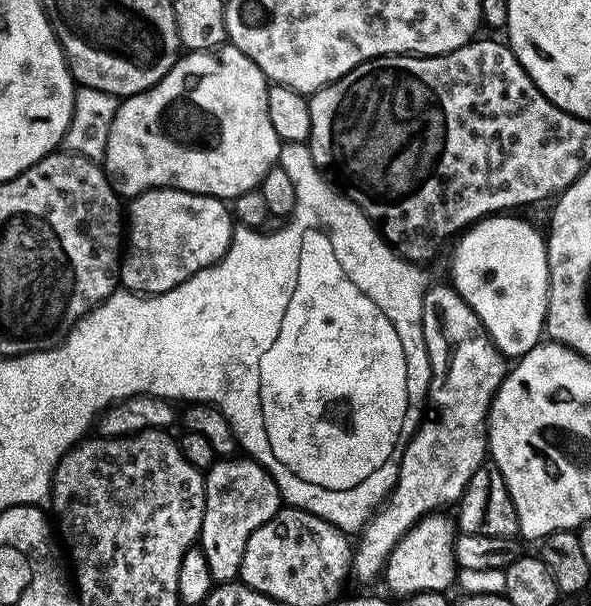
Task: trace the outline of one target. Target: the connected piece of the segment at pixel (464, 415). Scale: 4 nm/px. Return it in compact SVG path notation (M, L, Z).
M448 282L437 283L428 286L425 291L423 299L423 313L421 314L421 328L423 329L424 345L428 353L429 361L429 389L427 392L427 406L423 411L423 418L416 431L409 436L409 443L405 446L405 452L401 458L401 464L397 470L397 481L393 485L393 490L388 496L387 501L382 502L380 508L373 512L368 523L361 528L359 532L359 538L361 540L355 543L355 546L351 551L351 571L352 574L357 574L361 579L373 579L382 574L385 569L385 561L388 559L389 554L392 553L394 545L404 537L411 528L416 526L421 519L428 515L440 512L441 507L445 507L448 503L456 504L460 500L462 493L465 492L465 487L471 481L471 477L483 466L487 459L487 420L489 418L489 407L493 403L493 395L497 391L497 386L501 384L502 379L505 378L505 372L507 370L506 356L502 355L494 346L492 339L489 338L489 334L485 331L485 326L481 324L481 318L471 309L471 305L467 305L463 301L463 297L457 293L454 287Z

